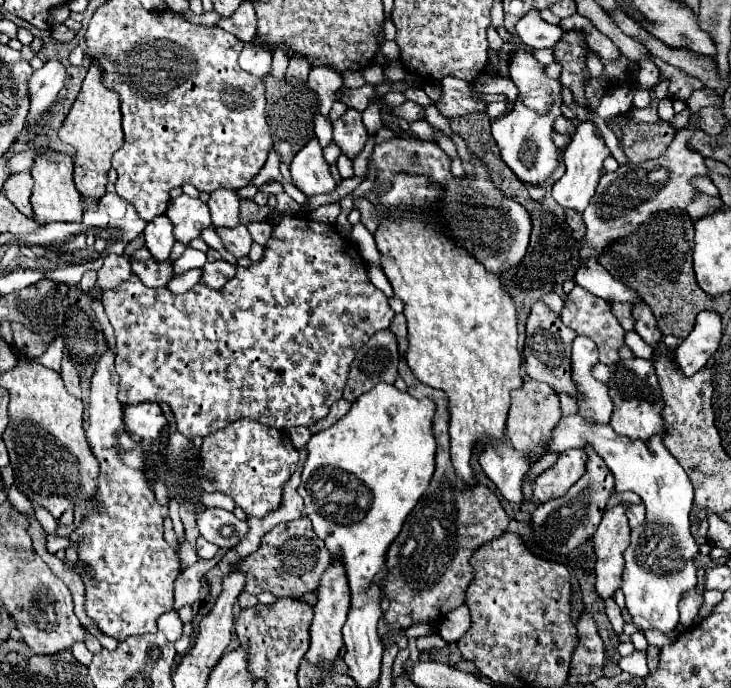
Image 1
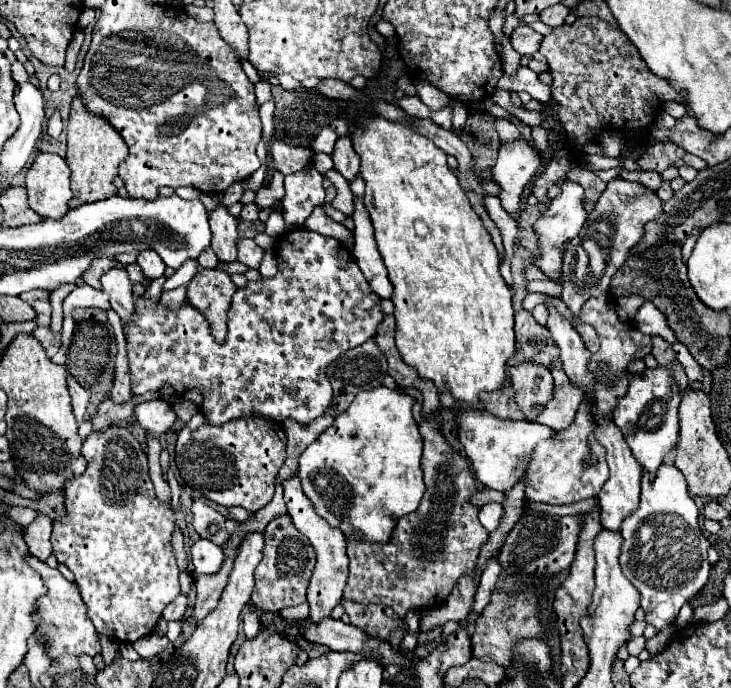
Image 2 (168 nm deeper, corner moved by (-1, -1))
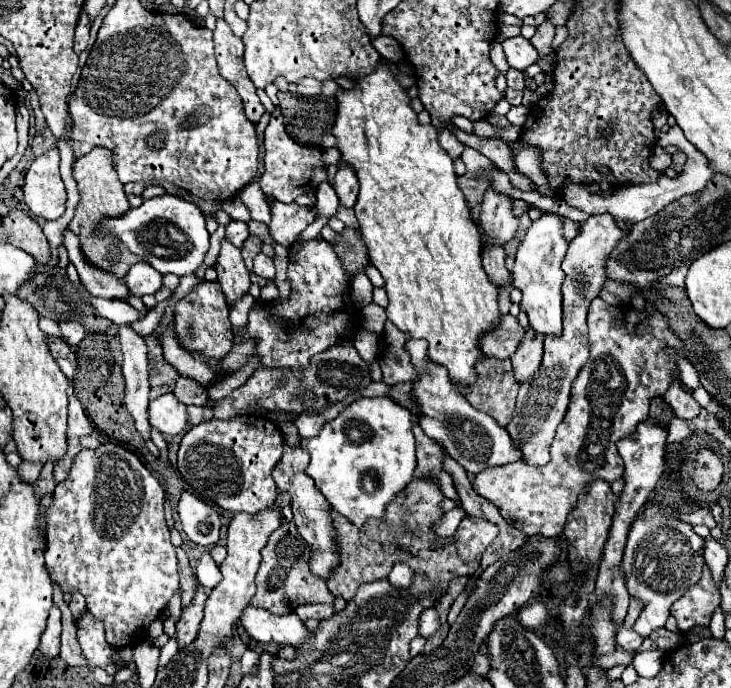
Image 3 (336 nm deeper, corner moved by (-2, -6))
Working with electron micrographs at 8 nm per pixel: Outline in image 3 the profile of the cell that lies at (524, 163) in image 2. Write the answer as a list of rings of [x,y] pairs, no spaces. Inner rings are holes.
[[[486,189],[482,201],[482,229],[502,245],[508,243],[518,231],[520,217],[514,215],[514,199],[496,189]]]

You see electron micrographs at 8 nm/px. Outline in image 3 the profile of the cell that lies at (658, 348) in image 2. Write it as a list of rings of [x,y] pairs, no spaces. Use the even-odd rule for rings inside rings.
[[[672,379],[672,385],[666,391],[664,399],[680,419],[694,419],[700,413],[700,405],[694,401],[690,391],[684,391],[680,379]]]

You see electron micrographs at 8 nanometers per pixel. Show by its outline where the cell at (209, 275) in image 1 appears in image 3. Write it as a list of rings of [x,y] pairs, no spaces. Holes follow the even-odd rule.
[[[202,281],[196,285],[184,299],[176,303],[176,315],[174,315],[174,329],[176,335],[190,353],[202,351],[204,355],[216,355],[222,359],[232,347],[232,323],[230,323],[230,307],[226,301],[226,295],[220,289],[218,281]]]

